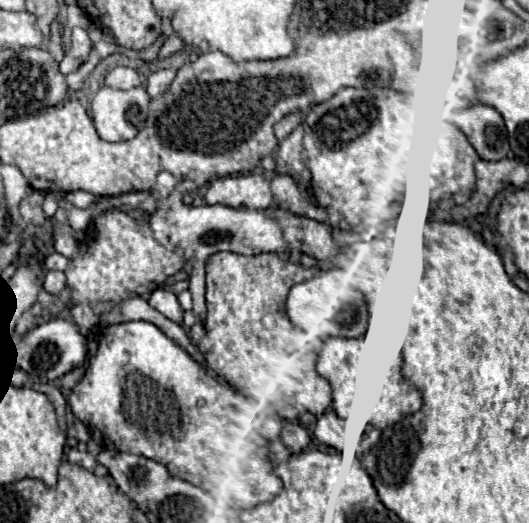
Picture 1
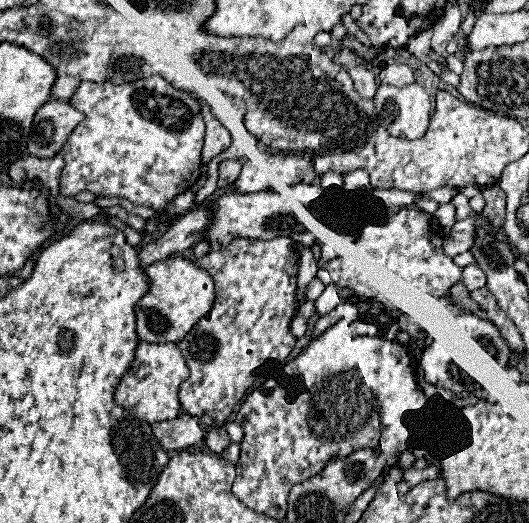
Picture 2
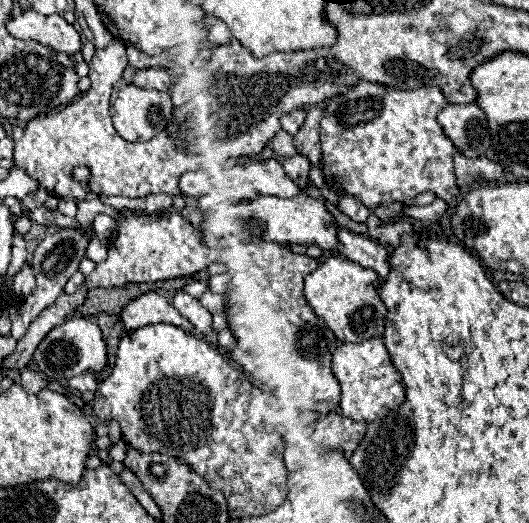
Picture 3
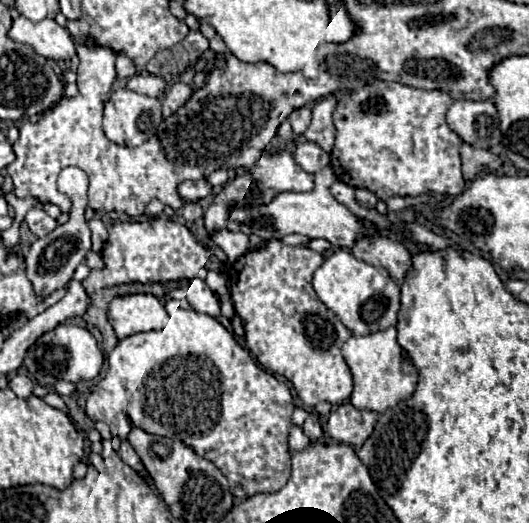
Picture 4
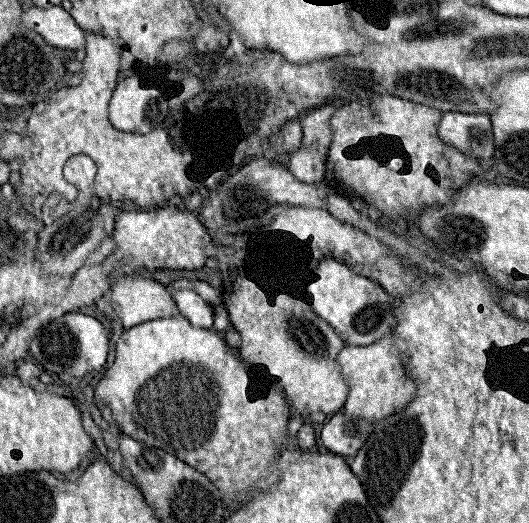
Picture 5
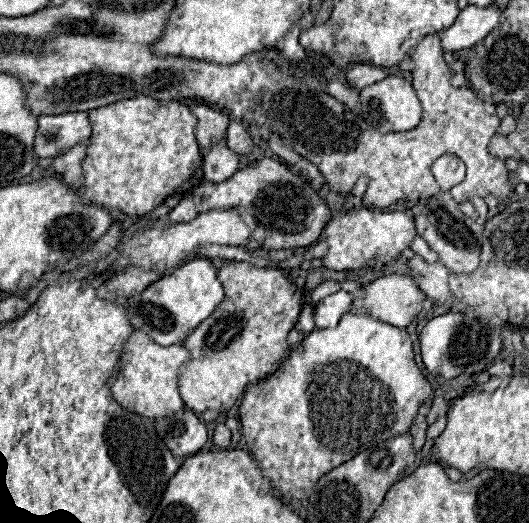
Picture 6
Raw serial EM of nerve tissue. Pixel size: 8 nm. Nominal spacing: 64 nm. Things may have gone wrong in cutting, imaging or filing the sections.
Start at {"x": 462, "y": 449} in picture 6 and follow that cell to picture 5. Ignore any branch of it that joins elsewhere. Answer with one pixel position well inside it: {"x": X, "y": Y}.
{"x": 14, "y": 429}

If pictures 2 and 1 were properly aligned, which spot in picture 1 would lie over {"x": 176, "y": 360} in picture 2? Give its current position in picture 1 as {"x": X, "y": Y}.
{"x": 329, "y": 355}

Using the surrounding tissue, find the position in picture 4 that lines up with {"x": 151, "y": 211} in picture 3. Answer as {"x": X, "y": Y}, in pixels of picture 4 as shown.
{"x": 142, "y": 217}

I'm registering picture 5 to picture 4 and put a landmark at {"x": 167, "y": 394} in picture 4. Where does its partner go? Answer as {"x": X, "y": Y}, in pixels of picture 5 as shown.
{"x": 160, "y": 406}

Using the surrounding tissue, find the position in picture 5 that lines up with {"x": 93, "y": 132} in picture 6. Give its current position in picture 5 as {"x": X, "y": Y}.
{"x": 435, "y": 132}

